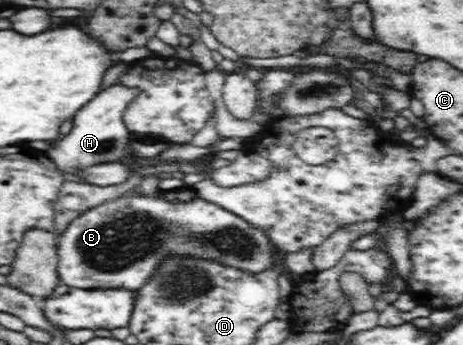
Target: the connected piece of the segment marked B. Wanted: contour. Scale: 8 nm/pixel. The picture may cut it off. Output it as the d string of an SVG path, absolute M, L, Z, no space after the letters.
M153 197L108 200L97 207L89 208L83 215L73 219L58 240L59 283L79 289L126 288L127 291L134 291L143 285L143 281L151 275L153 267L160 262L160 259L171 252L215 258L219 262L251 272L264 270L269 263L273 263L272 245L269 245L269 236L265 232L247 223L234 212L201 199L187 203L169 203Z

